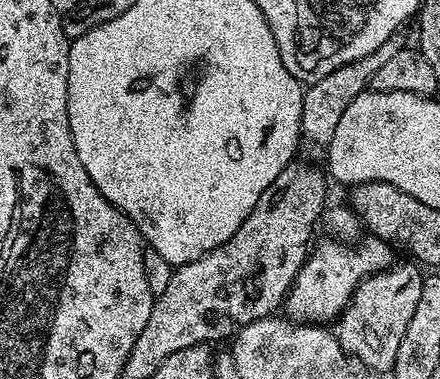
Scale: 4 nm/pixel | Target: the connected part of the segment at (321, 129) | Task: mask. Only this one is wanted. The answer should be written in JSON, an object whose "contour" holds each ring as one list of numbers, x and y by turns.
{"contour":[[398,36,388,39,384,44,380,44,380,48,376,48,376,52,372,52,352,64,344,64,344,68,336,68,336,72,328,72,328,76,324,76,324,80,311,82,303,89,300,142,304,150,318,155,325,151,326,147,330,145,332,135,336,132,336,124,340,124,340,116,344,116,348,104,352,104,352,100,356,100,356,96,365,92,370,85,372,76,376,76,376,71,392,56,396,56,398,50,403,49,404,42,401,42,400,39,401,37]]}

